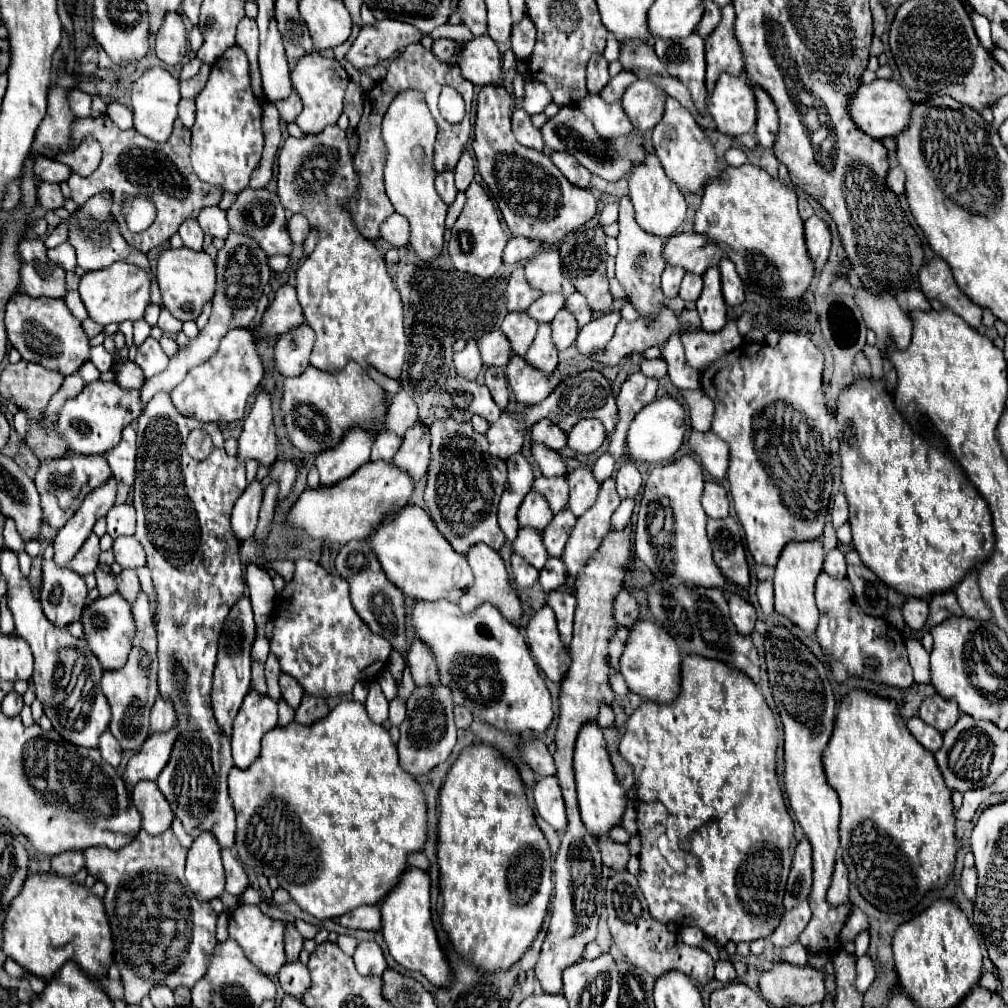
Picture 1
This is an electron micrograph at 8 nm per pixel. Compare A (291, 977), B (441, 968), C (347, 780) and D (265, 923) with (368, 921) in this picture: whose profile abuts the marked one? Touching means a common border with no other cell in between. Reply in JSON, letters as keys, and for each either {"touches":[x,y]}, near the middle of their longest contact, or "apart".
{"A":"apart","B":{"touches":[380,916]},"C":{"touches":[356,908]},"D":"apart"}

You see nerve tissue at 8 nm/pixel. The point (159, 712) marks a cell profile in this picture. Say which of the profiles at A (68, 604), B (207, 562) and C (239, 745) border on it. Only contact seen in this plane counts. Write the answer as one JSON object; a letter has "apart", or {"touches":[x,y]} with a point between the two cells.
{"A":"apart","B":{"touches":[171,704]},"C":"apart"}

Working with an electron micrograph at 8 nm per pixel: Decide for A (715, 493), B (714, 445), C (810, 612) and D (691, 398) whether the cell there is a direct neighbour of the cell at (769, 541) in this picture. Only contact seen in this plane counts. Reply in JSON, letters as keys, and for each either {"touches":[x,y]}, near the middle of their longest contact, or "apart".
{"A":{"touches":[729,496]},"B":{"touches":[728,449]},"C":{"touches":[793,540]},"D":{"touches":[713,405]}}

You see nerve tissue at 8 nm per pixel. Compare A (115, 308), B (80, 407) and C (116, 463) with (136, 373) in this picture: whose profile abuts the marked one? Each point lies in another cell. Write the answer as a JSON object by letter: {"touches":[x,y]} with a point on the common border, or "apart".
{"A":"apart","B":{"touches":[124,388]},"C":"apart"}

